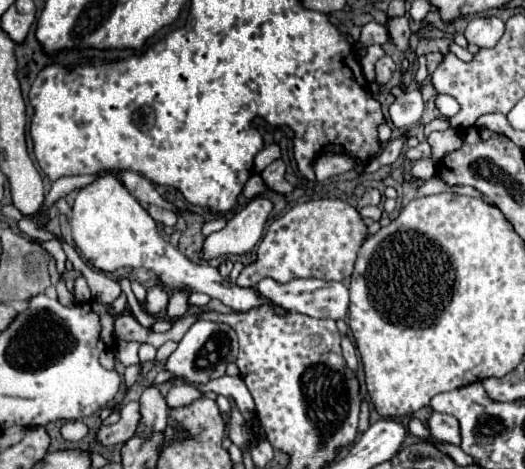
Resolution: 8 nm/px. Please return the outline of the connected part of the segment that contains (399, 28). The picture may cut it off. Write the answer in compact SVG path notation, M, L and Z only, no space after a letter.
M390 17L390 19L388 19L388 31L390 31L390 37L392 37L392 41L396 43L396 47L398 47L400 51L406 51L406 49L408 49L410 35L412 35L408 17Z

